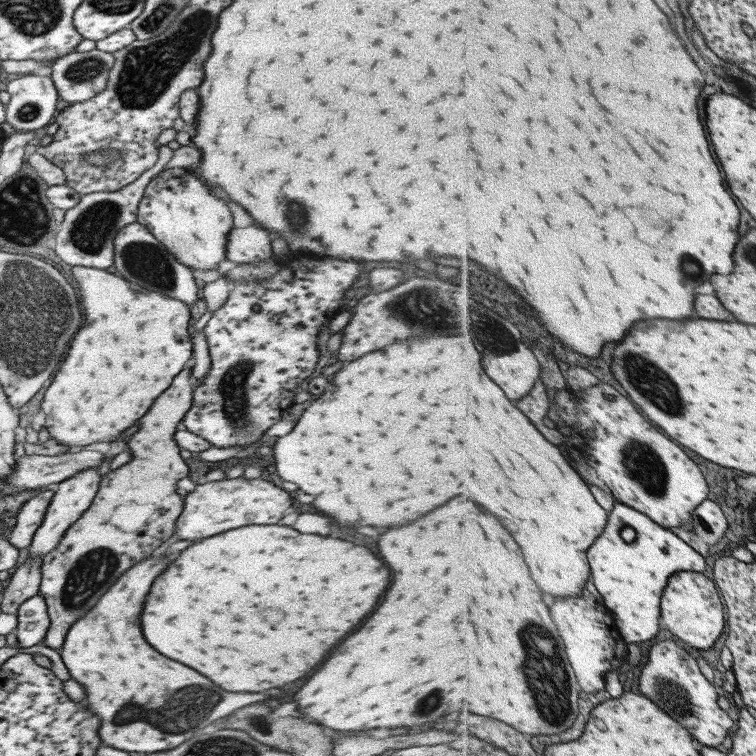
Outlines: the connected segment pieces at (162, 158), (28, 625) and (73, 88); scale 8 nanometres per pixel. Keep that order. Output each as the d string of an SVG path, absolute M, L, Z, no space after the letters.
M161 145L158 149L158 160L142 176L134 182L123 186L114 192L93 192L82 195L80 202L66 210L61 229L57 232L54 240L54 252L60 260L70 266L87 266L92 268L106 269L114 264L114 237L116 233L129 225L137 222L137 210L144 196L146 186L172 159L173 149L168 145Z
M42 595L28 598L20 605L16 612L18 620L16 634L18 645L16 648L30 648L30 646L36 646L38 642L44 640L50 628L48 606Z
M98 49L85 53L72 51L57 58L47 73L52 76L52 82L54 82L60 98L70 104L81 103L94 97L94 95L98 94L98 91L104 90L106 83L108 83L108 73L110 73L114 61L116 60L114 60L113 53L102 52L102 50Z

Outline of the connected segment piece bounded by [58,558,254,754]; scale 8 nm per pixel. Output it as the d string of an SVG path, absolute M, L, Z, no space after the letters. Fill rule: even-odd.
M148 558L146 562L132 566L132 570L126 572L126 578L120 576L114 586L106 590L102 602L70 628L62 648L58 648L71 678L86 690L85 706L102 722L98 729L100 740L106 746L126 752L150 754L172 750L196 736L192 734L196 724L199 724L198 729L204 728L226 718L226 714L234 714L238 708L254 704L254 694L220 690L194 668L158 654L142 638L138 618L144 606L144 596L150 592L152 580L162 574L168 564L166 558ZM202 718L207 719L202 721Z

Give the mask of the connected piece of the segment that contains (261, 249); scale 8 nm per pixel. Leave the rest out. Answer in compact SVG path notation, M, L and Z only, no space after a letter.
M257 225L233 227L226 242L226 258L236 264L252 264L273 256L270 232Z

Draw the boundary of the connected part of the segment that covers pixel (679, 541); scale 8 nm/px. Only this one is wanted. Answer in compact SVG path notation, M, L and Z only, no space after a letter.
M620 501L610 515L604 536L590 550L590 562L594 566L596 586L604 594L628 642L646 642L660 634L662 596L670 578L682 571L711 572L708 558L673 528L662 526L650 515Z

